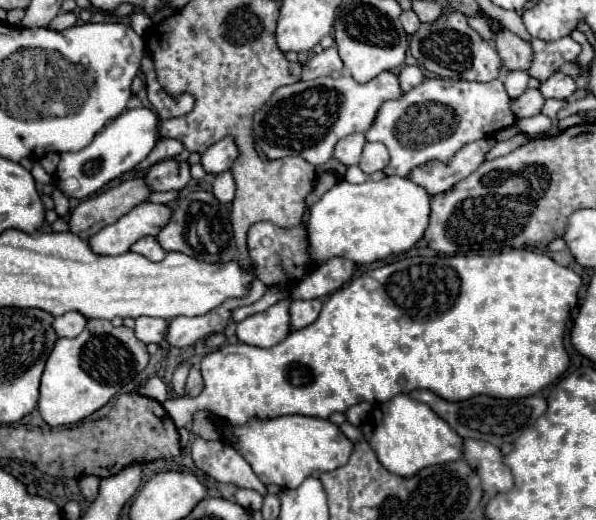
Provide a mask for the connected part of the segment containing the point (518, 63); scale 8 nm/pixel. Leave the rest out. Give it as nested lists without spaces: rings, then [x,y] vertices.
[[[492,27],[492,33],[496,37],[496,49],[504,61],[504,67],[508,71],[526,71],[530,67],[532,59],[532,47],[524,39],[520,39],[516,33],[508,29]]]

